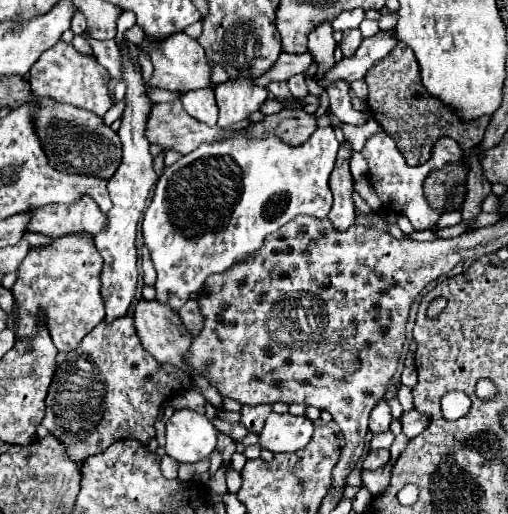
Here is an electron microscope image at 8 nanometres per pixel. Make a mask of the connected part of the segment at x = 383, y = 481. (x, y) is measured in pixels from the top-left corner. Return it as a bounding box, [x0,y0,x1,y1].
[362,462,392,496]

